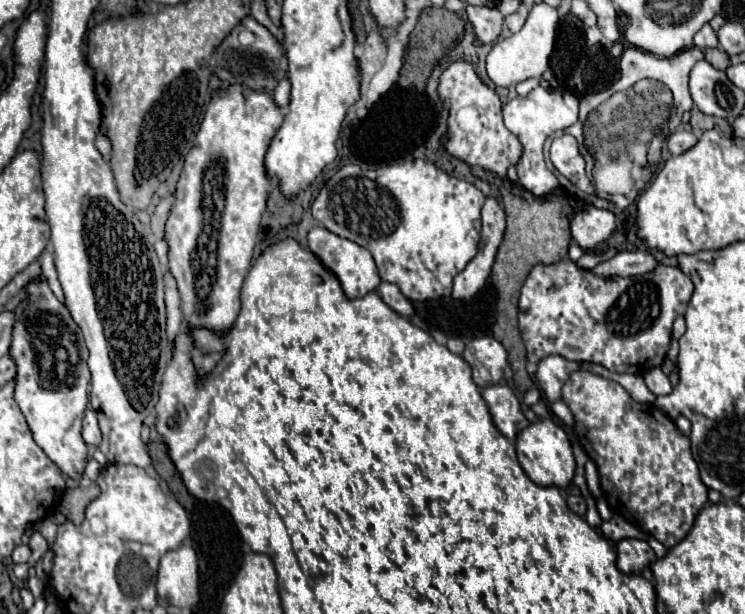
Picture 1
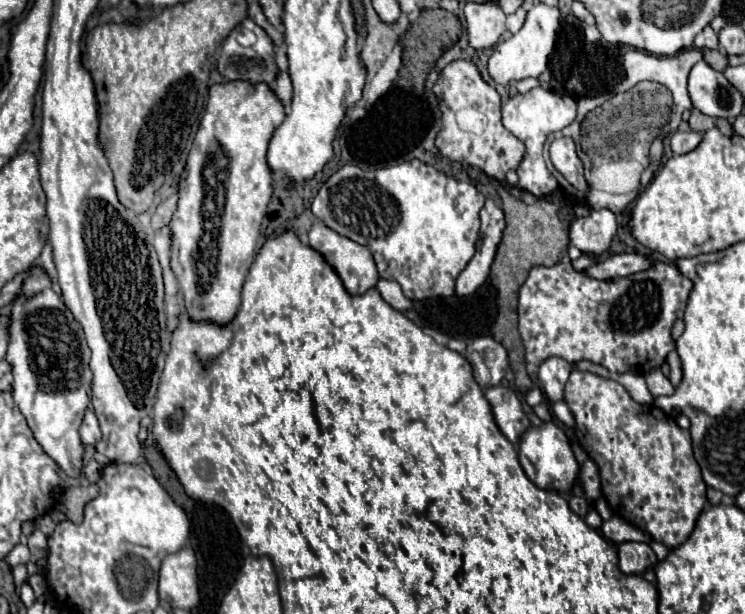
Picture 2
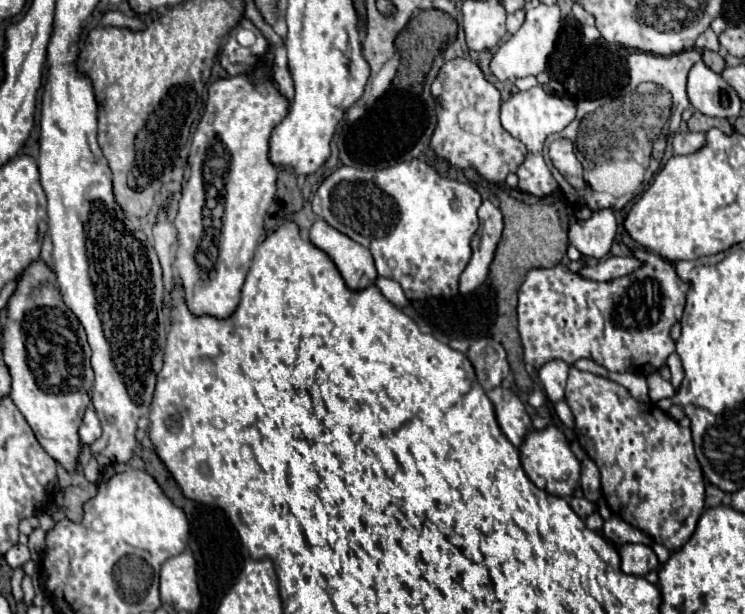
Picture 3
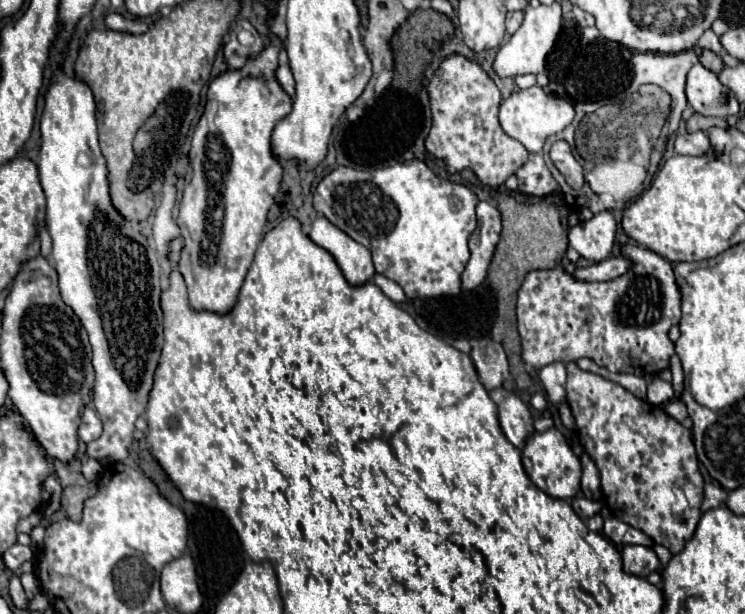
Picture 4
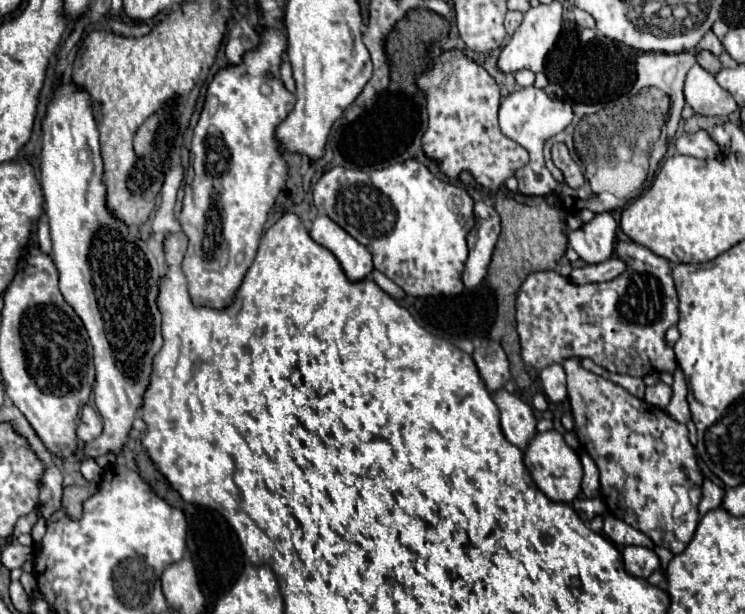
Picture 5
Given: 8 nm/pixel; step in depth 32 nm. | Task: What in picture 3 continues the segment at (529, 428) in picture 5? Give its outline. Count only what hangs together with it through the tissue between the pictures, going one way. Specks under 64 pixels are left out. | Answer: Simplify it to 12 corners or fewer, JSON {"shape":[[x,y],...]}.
{"shape":[[510,388],[488,392],[504,436],[518,448],[532,430]]}

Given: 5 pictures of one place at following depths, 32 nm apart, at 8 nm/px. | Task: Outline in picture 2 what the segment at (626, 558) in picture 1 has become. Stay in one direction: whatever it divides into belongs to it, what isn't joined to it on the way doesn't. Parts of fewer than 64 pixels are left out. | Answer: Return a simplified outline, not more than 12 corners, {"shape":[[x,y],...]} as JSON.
{"shape":[[646,542],[618,544],[624,574],[642,574],[658,562]]}

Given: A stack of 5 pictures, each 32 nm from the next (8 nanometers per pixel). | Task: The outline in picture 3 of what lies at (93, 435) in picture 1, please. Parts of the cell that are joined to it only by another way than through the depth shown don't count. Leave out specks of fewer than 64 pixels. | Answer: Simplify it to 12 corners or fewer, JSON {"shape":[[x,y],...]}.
{"shape":[[92,406],[86,408],[80,440],[92,444],[100,438],[100,422]]}

